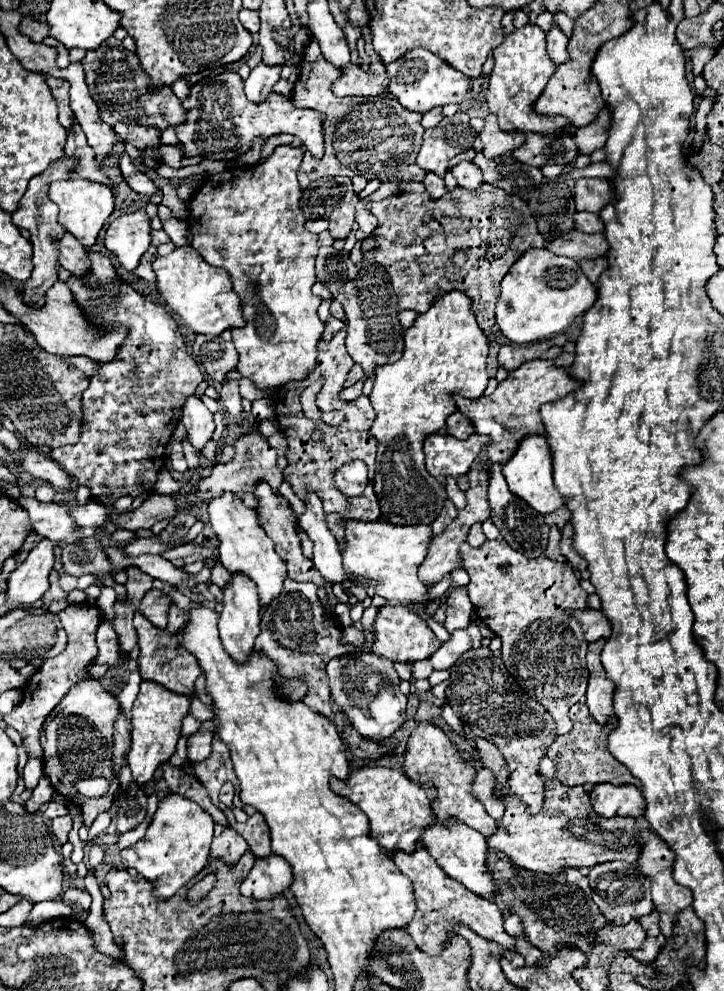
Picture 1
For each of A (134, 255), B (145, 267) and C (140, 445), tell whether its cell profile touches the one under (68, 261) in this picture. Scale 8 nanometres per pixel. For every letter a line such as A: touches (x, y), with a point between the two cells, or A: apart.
A: apart
B: apart
C: touches (79, 277)

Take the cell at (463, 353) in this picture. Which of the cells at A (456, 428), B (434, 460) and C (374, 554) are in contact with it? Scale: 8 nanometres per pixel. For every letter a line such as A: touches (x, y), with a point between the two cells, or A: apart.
A: touches (446, 422)
B: touches (424, 455)
C: touches (404, 525)

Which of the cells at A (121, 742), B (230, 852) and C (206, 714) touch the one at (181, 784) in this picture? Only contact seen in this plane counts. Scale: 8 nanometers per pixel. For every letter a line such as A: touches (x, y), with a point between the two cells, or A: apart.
A: apart
B: touches (221, 825)
C: apart

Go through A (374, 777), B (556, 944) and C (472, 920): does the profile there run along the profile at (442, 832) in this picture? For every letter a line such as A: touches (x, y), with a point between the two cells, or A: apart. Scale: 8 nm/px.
A: touches (425, 829)
B: touches (491, 875)
C: touches (454, 878)

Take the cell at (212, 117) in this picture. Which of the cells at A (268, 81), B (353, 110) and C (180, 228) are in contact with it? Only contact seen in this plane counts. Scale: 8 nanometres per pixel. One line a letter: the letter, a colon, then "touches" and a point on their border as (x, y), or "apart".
A: touches (254, 102)
B: touches (322, 127)
C: apart

